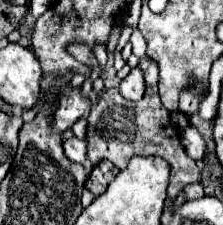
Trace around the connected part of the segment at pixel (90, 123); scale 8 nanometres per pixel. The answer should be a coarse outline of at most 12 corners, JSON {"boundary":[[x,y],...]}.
{"boundary":[[143,57],[145,95],[103,91],[87,117],[87,159],[125,169],[133,155],[171,165],[169,199],[201,181]]}

